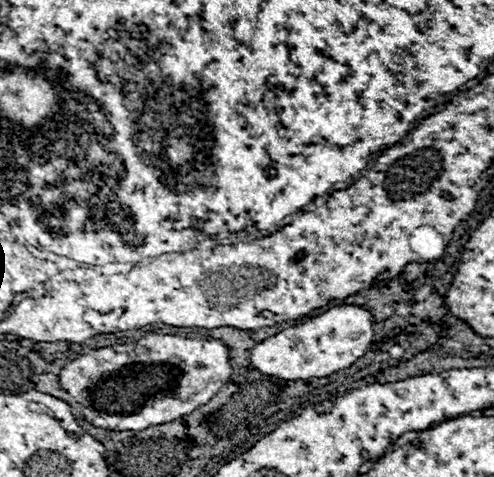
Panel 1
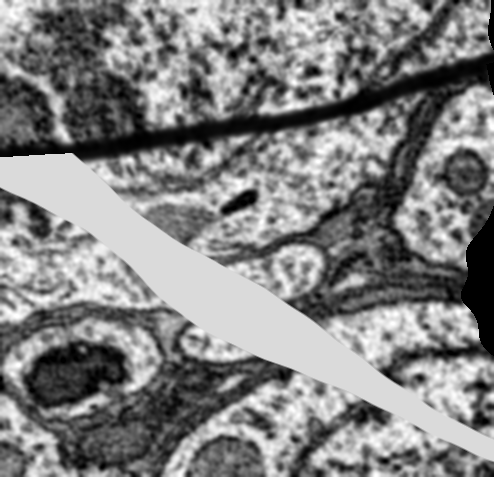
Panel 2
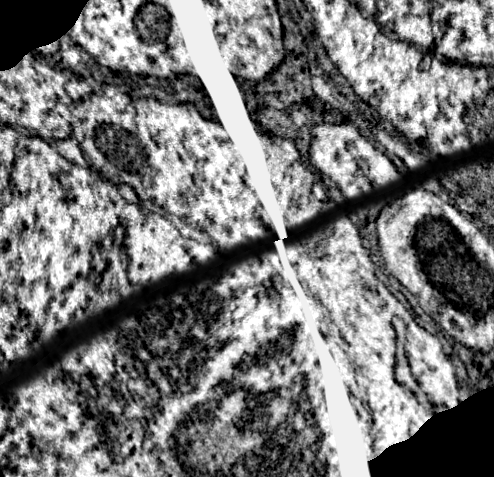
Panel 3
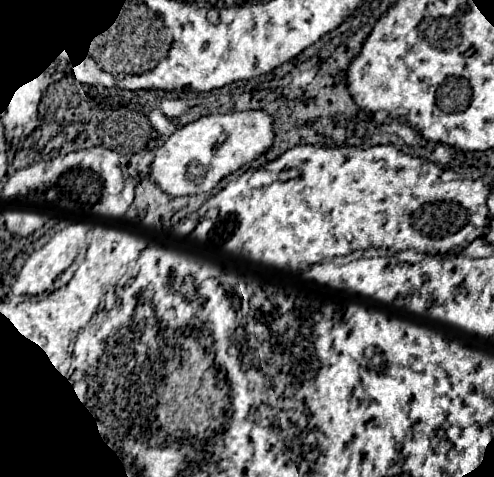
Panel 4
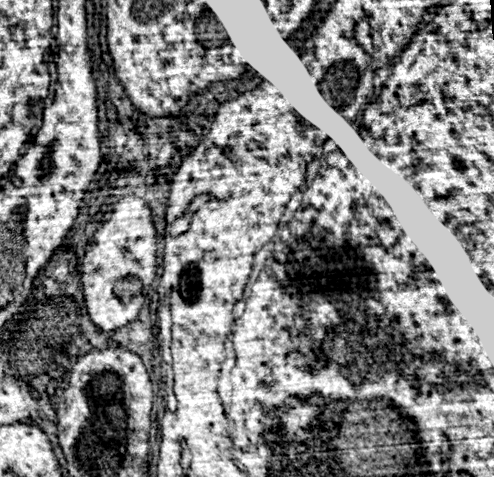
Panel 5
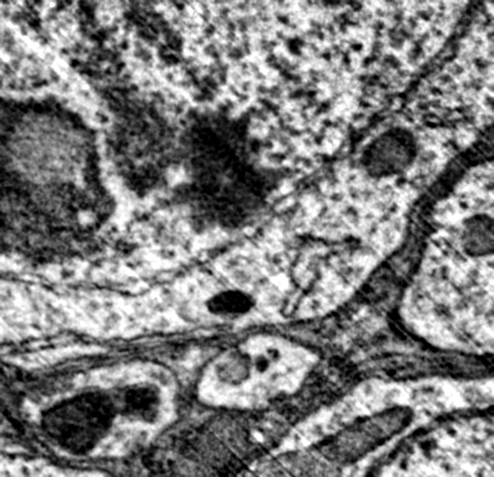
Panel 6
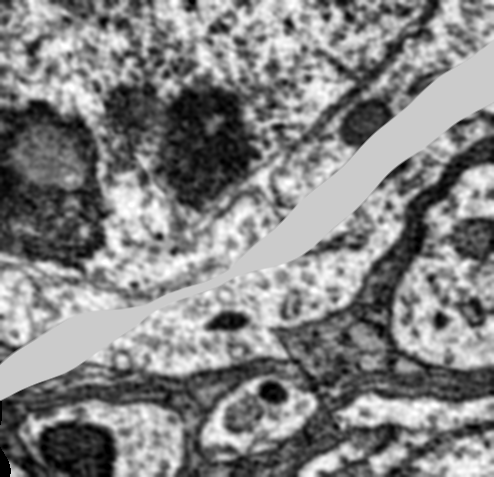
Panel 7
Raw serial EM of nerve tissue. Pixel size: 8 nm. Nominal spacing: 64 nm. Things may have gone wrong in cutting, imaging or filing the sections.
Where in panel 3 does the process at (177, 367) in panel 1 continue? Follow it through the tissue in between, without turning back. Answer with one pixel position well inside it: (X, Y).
(462, 280)

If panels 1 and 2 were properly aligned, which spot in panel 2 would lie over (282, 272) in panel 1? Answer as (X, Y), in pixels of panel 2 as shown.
(233, 212)

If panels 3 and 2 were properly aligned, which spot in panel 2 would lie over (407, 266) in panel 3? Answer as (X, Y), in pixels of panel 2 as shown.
(86, 334)

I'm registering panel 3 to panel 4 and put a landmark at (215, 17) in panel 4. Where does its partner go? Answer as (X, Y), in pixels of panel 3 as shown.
(425, 62)

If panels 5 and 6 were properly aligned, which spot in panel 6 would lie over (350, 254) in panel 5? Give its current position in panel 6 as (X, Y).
(235, 145)

